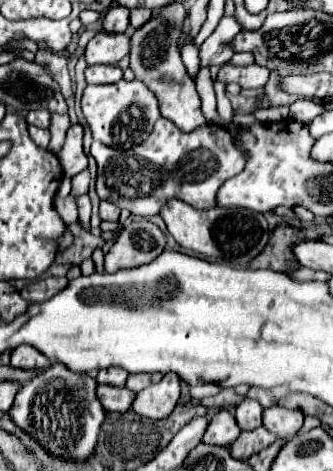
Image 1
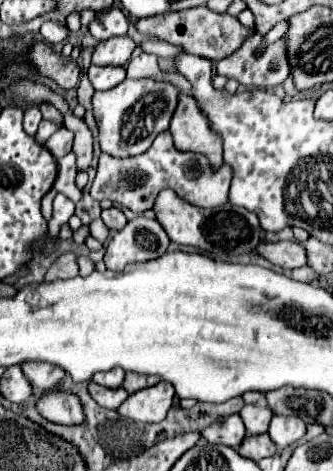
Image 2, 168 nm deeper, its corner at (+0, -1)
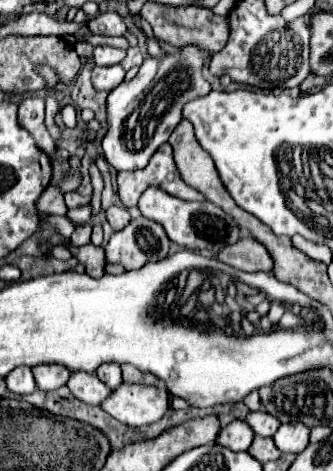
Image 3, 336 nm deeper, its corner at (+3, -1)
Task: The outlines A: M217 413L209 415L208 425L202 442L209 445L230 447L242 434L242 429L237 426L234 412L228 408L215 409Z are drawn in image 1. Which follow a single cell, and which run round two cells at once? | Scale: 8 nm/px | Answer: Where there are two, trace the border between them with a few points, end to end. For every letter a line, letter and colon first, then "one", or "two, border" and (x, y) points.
A: one

